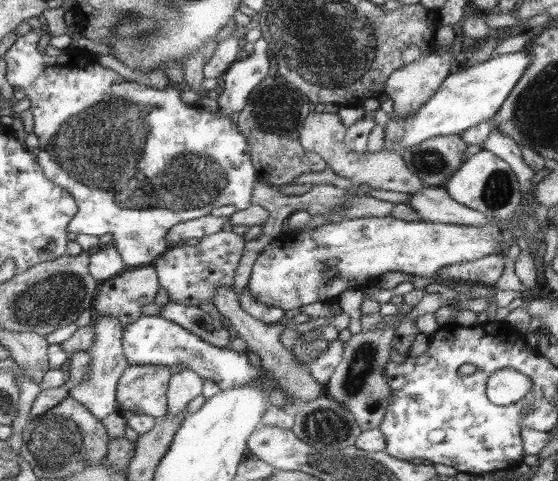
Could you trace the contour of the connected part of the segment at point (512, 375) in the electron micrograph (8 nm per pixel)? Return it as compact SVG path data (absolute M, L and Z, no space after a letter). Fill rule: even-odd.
M504 368L489 378L487 395L490 402L504 407L525 399L532 384L533 381L522 372L515 368Z

